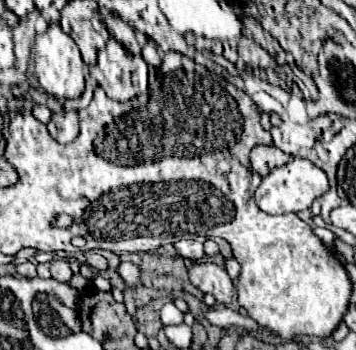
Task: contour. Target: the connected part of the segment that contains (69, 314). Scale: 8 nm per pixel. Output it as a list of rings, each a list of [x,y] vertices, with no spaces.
[[[46,295],[46,299],[48,299],[48,303],[54,307],[54,311],[60,315],[60,319],[68,325],[68,329],[70,331],[82,331],[82,321],[80,321],[80,317],[78,317],[78,311],[74,311],[74,309],[70,309],[70,307],[66,307],[66,305],[62,305],[56,297],[52,297],[52,295]]]

